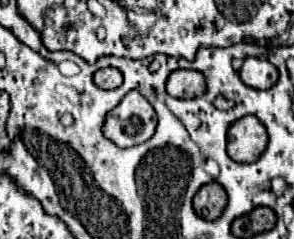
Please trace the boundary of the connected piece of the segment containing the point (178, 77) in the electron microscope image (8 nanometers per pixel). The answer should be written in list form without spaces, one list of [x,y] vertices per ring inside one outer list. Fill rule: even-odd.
[[[176,70],[170,74],[166,90],[174,98],[198,98],[206,94],[206,78],[198,70]]]

